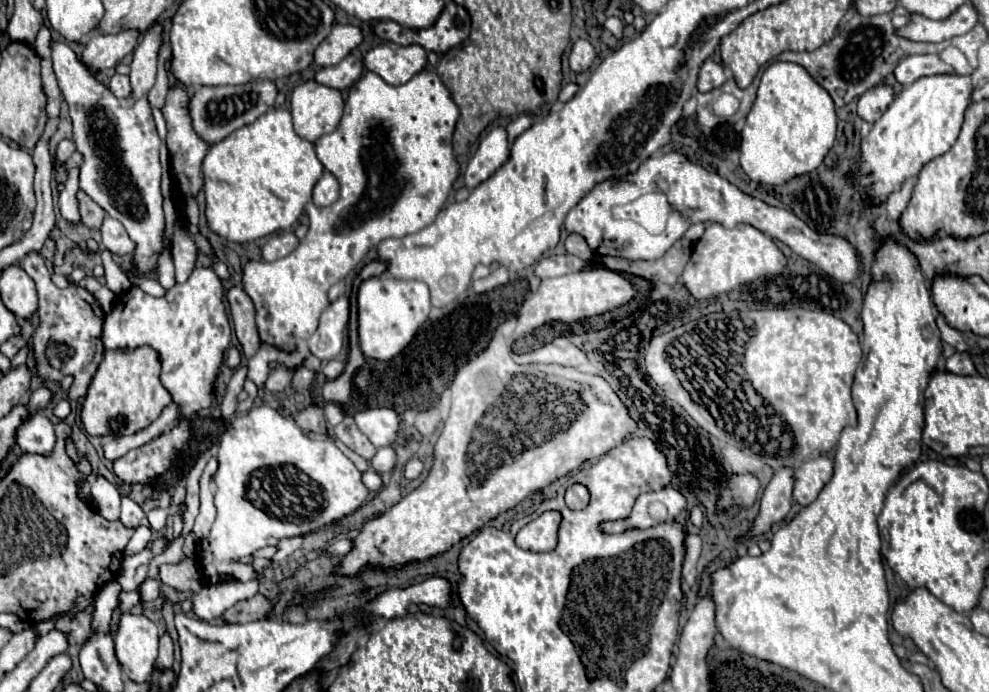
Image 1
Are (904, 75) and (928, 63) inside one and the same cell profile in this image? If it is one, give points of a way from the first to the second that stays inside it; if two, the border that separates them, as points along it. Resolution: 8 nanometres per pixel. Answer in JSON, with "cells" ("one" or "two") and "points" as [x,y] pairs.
{"cells":"one","points":[[903,65]]}

